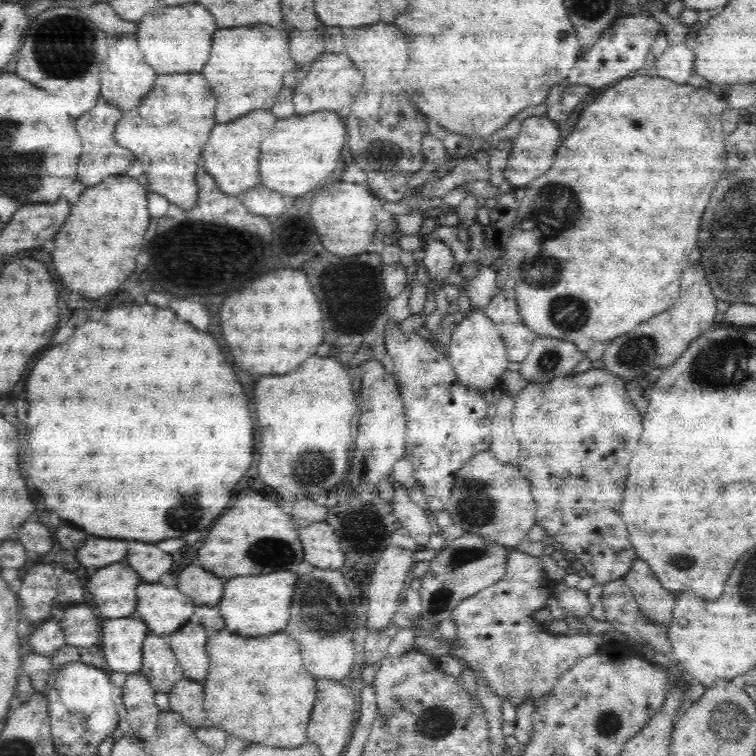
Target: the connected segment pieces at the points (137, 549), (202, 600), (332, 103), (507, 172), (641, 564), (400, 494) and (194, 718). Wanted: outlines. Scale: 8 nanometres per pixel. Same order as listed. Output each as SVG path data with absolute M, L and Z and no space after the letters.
M128 542L128 564L140 574L146 582L158 582L172 566L172 556L162 552L154 544L146 542Z
M188 566L180 578L178 588L198 605L218 605L224 597L225 583L200 566Z
M322 54L312 62L312 72L294 90L294 106L298 114L310 114L318 110L340 110L354 102L364 82L362 72L348 60L346 54Z
M545 116L529 117L522 122L520 134L516 136L514 147L508 166L504 168L504 178L514 189L526 187L529 182L544 174L552 168L552 160L558 151L558 144L562 140L559 124L549 120Z
M636 558L631 570L624 577L626 585L636 598L636 605L645 618L654 625L670 626L673 609L676 605L676 593L668 593L660 585L652 568L641 558Z
M390 477L390 482L394 487L393 514L395 520L408 530L412 538L415 538L418 548L426 548L430 534L434 533L428 517L424 515L422 507L410 499L410 492L405 486L396 481L394 477Z
M182 679L169 692L170 711L177 712L192 728L204 726L204 685L201 681Z

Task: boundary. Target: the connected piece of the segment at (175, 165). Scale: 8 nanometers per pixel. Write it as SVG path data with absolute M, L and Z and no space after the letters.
M160 74L148 98L144 98L140 106L124 114L116 124L118 144L138 156L144 166L150 190L162 194L171 204L184 210L190 210L198 198L196 172L200 154L204 150L204 144L208 142L208 132L216 124L214 108L216 96L212 94L212 88L206 84L206 78L202 74Z

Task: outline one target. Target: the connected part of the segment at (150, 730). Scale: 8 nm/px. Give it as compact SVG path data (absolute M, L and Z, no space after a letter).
M140 672L127 674L120 691L127 712L124 721L129 723L131 735L141 741L153 736L160 711L155 704L156 692L147 678Z

